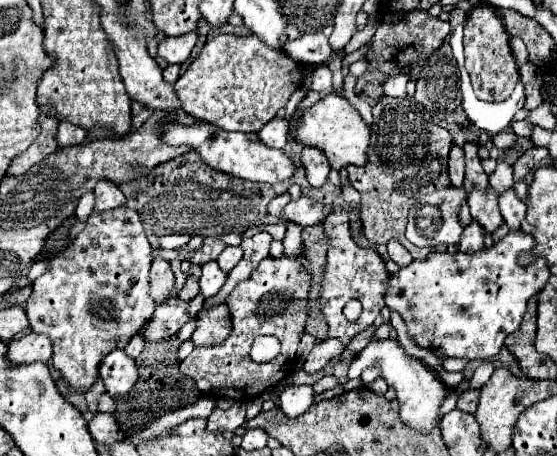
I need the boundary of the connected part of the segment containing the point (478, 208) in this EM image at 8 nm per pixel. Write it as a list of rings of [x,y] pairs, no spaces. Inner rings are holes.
[[[474,189],[468,197],[468,205],[470,205],[472,217],[482,225],[486,235],[494,233],[504,223],[498,207],[498,197],[486,197],[484,191]]]

